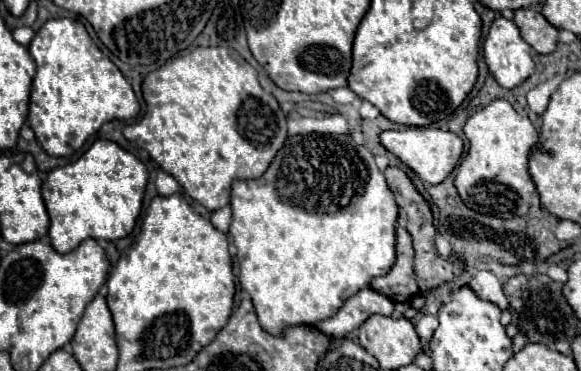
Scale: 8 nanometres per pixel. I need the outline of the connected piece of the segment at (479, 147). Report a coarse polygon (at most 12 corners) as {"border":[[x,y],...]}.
{"border":[[507,100],[465,122],[455,186],[471,210],[525,216],[539,138]]}

